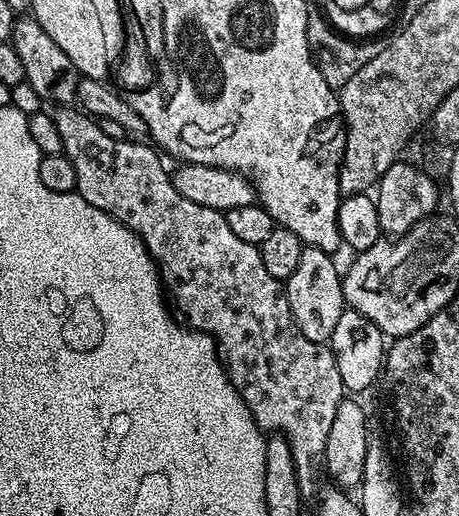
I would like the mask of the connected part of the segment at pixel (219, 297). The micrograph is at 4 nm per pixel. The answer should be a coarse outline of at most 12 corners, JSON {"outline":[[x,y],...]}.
{"outline":[[54,112],[75,191],[147,246],[304,500],[337,405],[330,346],[160,152]]}

